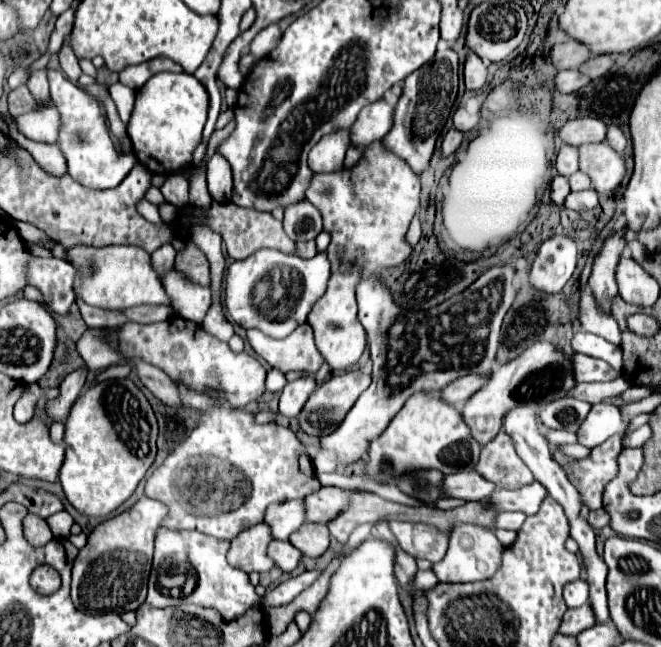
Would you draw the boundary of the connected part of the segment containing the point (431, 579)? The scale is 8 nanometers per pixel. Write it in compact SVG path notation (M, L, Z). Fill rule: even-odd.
M417 570L415 580L413 580L415 590L429 590L435 584L439 584L439 580L437 580L437 576L433 576L431 570Z

